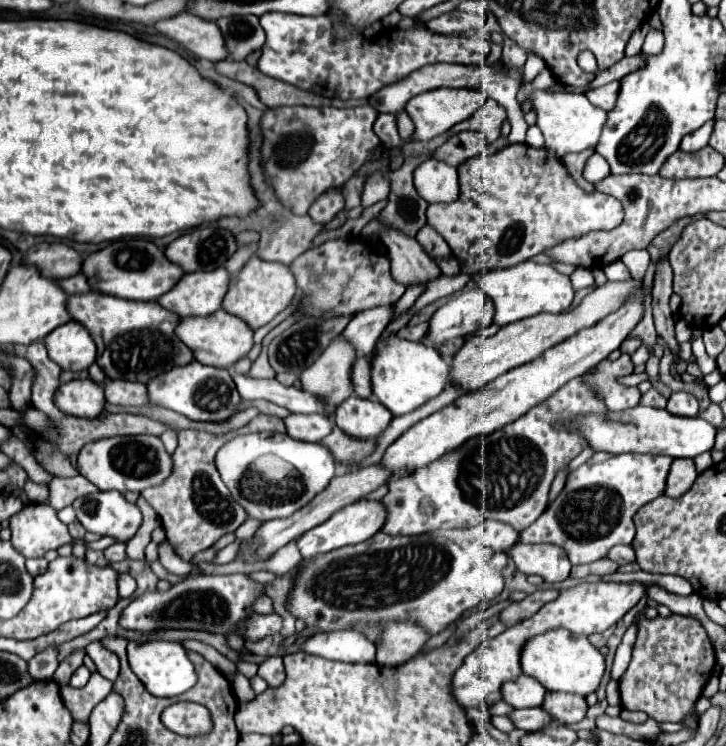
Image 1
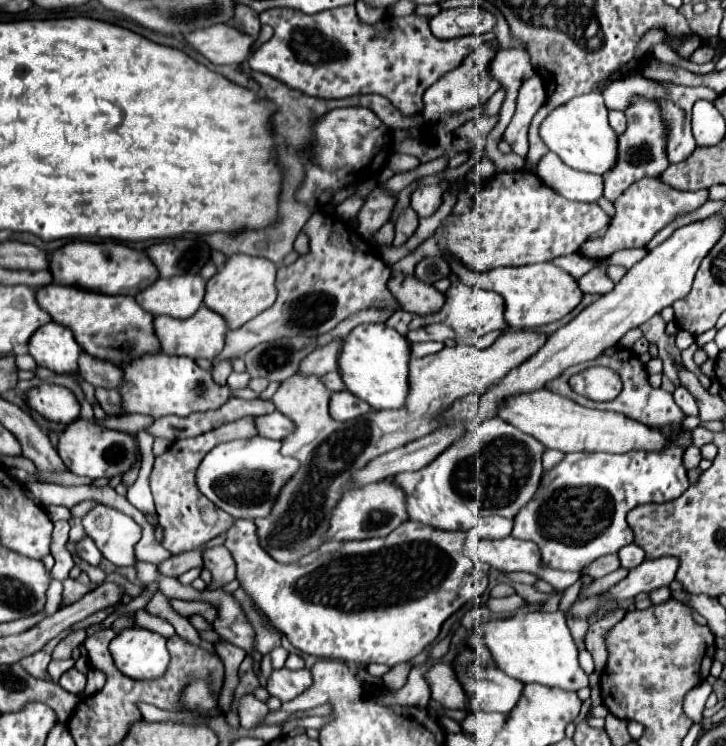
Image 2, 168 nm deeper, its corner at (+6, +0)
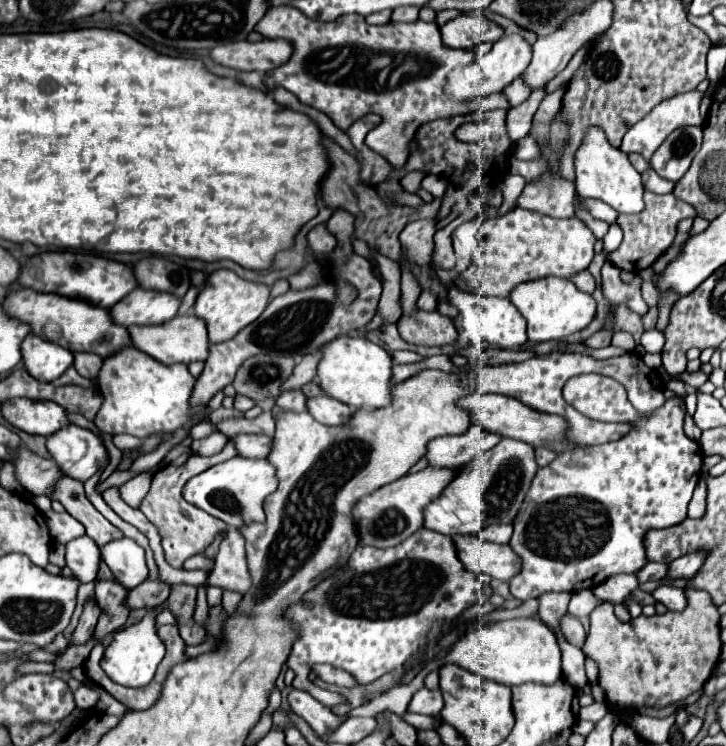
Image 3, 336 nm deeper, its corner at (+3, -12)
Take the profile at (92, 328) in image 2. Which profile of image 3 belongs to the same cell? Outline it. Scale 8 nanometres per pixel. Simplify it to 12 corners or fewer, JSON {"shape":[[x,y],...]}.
{"shape":[[20,288],[2,302],[36,336],[108,358],[134,346],[106,308]]}

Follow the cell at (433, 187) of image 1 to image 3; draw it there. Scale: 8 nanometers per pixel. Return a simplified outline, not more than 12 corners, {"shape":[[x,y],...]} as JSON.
{"shape":[[436,220],[406,224],[402,248],[416,264],[428,264]]}

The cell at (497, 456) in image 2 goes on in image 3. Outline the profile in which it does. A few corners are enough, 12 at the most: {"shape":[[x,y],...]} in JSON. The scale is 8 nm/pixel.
{"shape":[[502,438],[424,508],[448,536],[512,524],[538,464]]}

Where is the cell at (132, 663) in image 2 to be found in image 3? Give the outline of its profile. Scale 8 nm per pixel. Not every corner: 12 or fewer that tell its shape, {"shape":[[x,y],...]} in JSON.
{"shape":[[162,606],[114,634],[102,668],[128,688],[150,684],[166,648]]}

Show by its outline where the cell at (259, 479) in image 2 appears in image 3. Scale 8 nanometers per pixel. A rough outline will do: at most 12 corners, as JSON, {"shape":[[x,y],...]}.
{"shape":[[236,456],[194,476],[184,498],[228,526],[264,520],[278,476]]}

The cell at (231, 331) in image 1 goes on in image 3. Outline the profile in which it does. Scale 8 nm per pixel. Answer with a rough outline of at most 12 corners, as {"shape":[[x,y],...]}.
{"shape":[[174,316],[132,326],[134,346],[162,364],[204,362],[206,324]]}

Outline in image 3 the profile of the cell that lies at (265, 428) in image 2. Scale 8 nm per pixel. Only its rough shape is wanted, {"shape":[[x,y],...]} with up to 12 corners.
{"shape":[[266,434],[234,436],[240,456],[268,458]]}

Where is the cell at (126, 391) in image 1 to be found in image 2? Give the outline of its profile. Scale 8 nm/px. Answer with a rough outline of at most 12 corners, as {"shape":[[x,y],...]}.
{"shape":[[79,356],[79,374],[89,384],[117,388],[123,372],[95,356]]}

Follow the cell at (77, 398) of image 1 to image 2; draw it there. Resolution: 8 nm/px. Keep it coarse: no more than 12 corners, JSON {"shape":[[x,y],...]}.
{"shape":[[39,384],[25,404],[49,422],[69,424],[79,402],[65,386]]}

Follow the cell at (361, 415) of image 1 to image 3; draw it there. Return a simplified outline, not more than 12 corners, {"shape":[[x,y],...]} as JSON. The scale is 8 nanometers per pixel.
{"shape":[[330,396],[308,400],[312,416],[326,426],[342,426],[352,408]]}

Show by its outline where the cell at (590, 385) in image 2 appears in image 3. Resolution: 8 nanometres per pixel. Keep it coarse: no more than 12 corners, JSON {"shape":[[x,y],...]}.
{"shape":[[616,380],[564,400],[634,422],[538,468],[510,592],[596,588],[686,518],[702,448],[678,396],[640,416]]}

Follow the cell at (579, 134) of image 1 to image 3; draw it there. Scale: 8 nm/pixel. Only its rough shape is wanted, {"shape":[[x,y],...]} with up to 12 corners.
{"shape":[[598,126],[574,152],[576,192],[620,214],[644,208],[642,178]]}

